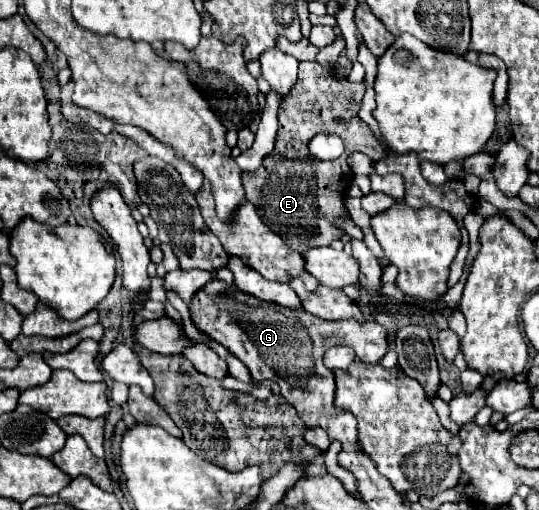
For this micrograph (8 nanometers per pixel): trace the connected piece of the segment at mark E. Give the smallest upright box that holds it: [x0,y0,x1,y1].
[242,62,386,252]

